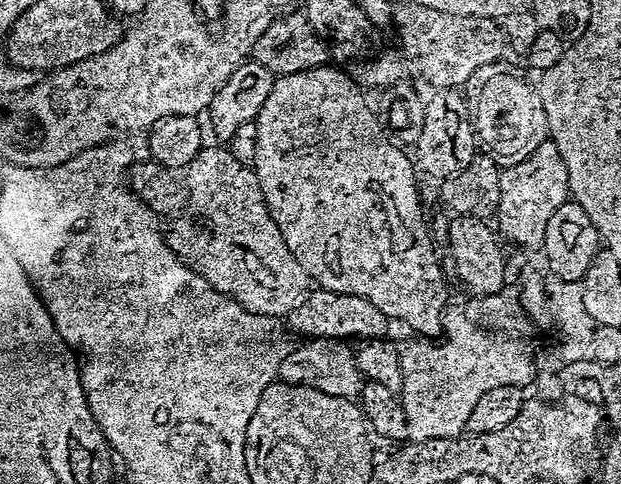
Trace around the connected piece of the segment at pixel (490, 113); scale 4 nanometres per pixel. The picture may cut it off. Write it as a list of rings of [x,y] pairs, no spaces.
[[[501,60],[482,64],[482,68],[475,70],[462,87],[479,145],[483,153],[489,154],[501,168],[526,160],[526,156],[530,156],[530,152],[534,152],[538,144],[547,142],[550,138],[546,108],[540,99],[539,89],[533,83],[531,86],[518,71],[511,70],[506,63],[507,61]]]

